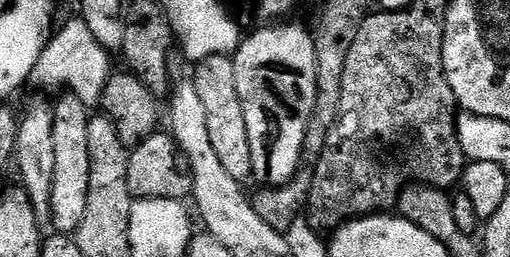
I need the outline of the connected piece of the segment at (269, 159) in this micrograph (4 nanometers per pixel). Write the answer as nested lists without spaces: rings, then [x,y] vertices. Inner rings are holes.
[[[265,24],[253,35],[246,37],[241,45],[237,47],[237,53],[232,55],[235,64],[235,84],[239,88],[239,100],[243,100],[243,116],[247,116],[247,136],[251,140],[251,164],[253,165],[253,178],[261,181],[262,187],[281,186],[284,182],[289,182],[297,175],[299,167],[303,162],[301,149],[305,143],[305,133],[309,118],[313,115],[315,108],[315,96],[317,95],[317,85],[315,84],[315,48],[313,47],[313,36],[308,29],[301,26],[285,26],[286,24]]]

